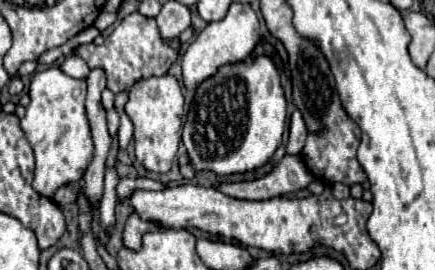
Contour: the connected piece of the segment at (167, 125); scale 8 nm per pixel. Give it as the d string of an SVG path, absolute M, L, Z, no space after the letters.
M166 74L160 78L148 78L130 88L130 100L126 104L126 114L134 124L134 142L136 142L136 160L150 172L166 174L172 168L178 144L182 138L182 114L184 114L184 96L180 84L174 76Z

